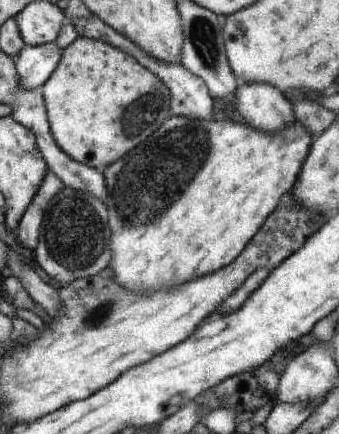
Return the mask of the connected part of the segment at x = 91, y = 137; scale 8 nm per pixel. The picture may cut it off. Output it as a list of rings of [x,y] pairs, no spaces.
[[[78,36],[65,47],[58,67],[41,87],[58,147],[77,162],[96,168],[109,166],[122,155],[130,153],[136,145],[146,141],[166,117],[170,117],[170,91],[161,79],[140,65],[135,57],[103,41]]]

